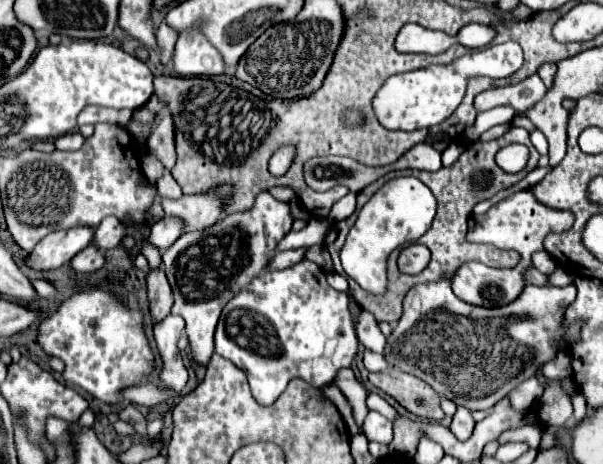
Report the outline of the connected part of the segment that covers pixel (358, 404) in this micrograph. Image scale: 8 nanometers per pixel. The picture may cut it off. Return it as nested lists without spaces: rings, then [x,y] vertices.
[[[340,369],[334,377],[334,385],[338,385],[338,389],[346,395],[346,399],[350,401],[352,409],[354,409],[354,417],[358,421],[358,425],[362,425],[368,407],[366,407],[366,397],[364,397],[364,387],[360,385],[360,381],[354,377],[352,369]]]

